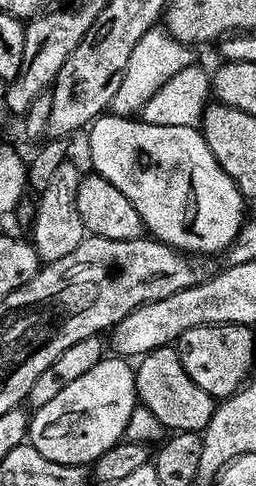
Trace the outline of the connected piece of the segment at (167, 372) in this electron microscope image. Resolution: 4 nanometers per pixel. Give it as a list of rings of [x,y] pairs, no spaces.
[[[176,345],[155,348],[149,354],[144,355],[136,363],[137,376],[137,400],[154,413],[155,420],[159,420],[162,428],[169,432],[191,430],[204,431],[205,426],[211,420],[211,416],[217,411],[218,403],[191,376],[187,376],[187,368],[177,355]]]

